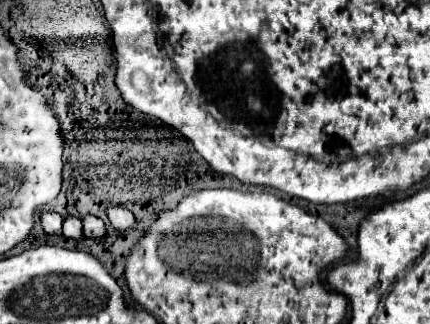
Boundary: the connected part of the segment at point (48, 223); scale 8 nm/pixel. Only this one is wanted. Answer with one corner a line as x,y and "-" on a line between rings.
49,210
41,212
41,226
47,234
57,234
61,230
61,222
63,218
57,212
49,212

